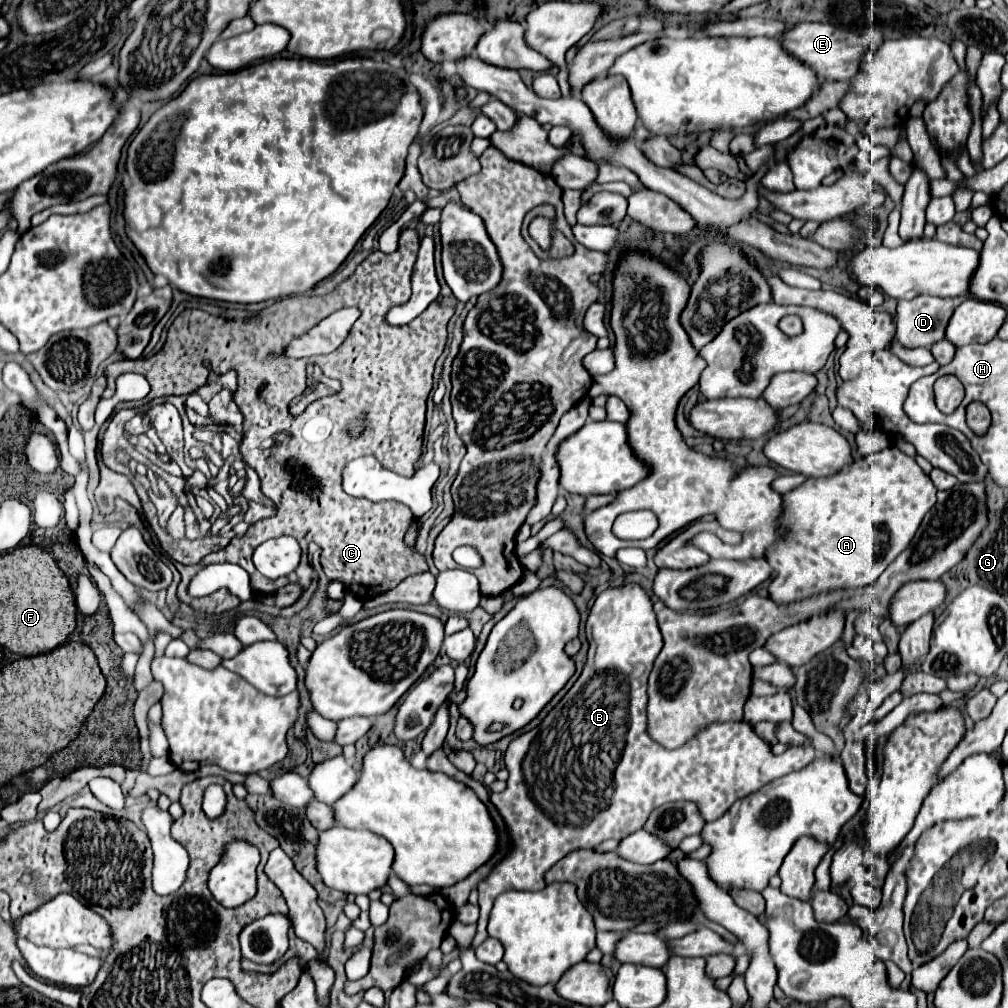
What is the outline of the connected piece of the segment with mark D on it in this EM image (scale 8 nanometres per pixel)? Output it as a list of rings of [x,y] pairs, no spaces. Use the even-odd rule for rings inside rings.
[[[917,296],[913,300],[899,300],[897,342],[905,348],[931,348],[945,338],[945,328],[953,310],[965,300],[967,296]]]

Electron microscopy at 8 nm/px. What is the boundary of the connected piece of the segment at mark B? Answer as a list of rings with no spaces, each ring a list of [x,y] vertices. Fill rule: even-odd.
[[[639,584],[607,588],[601,592],[589,610],[585,634],[589,640],[589,654],[579,680],[547,714],[539,728],[517,736],[505,752],[505,766],[509,770],[507,790],[491,796],[491,802],[505,822],[511,850],[493,866],[489,876],[479,882],[481,916],[471,948],[477,948],[489,936],[487,918],[499,894],[509,890],[543,890],[545,872],[569,852],[593,848],[609,838],[623,840],[643,828],[653,808],[667,802],[695,802],[705,822],[717,820],[735,800],[763,788],[771,780],[805,768],[815,759],[815,750],[810,745],[791,746],[775,756],[771,746],[763,742],[747,722],[707,724],[707,728],[699,730],[699,734],[687,740],[683,748],[675,750],[667,750],[653,742],[645,730],[647,678],[663,648],[663,636],[657,626],[653,604]]]

